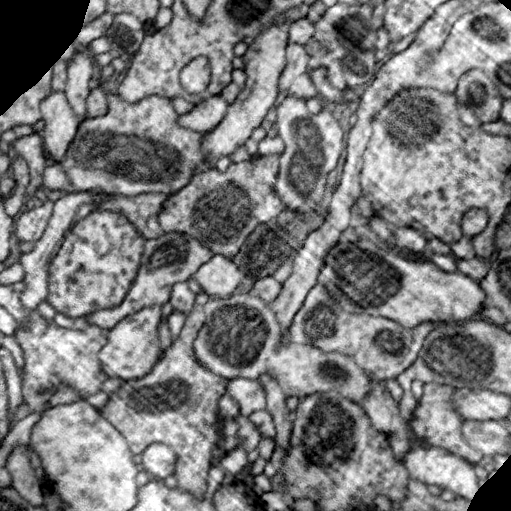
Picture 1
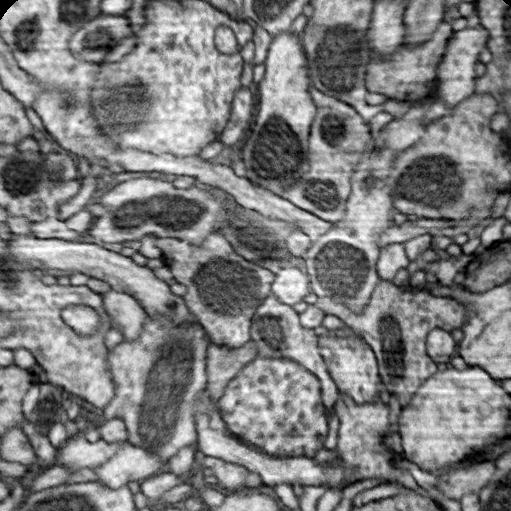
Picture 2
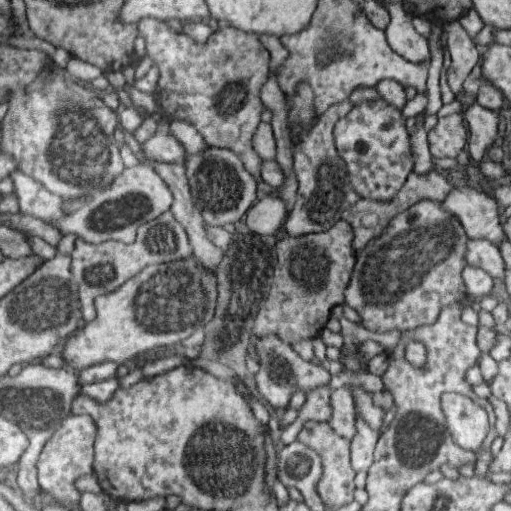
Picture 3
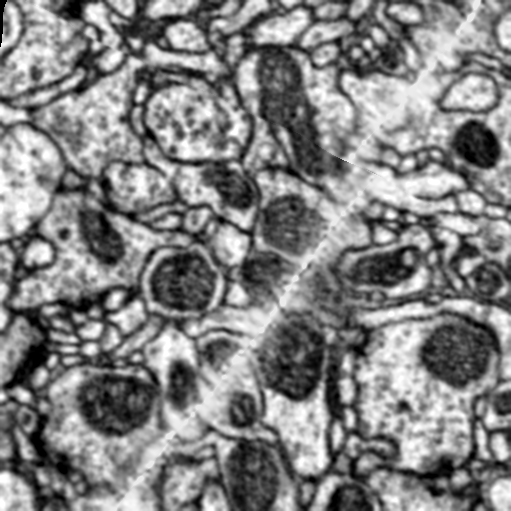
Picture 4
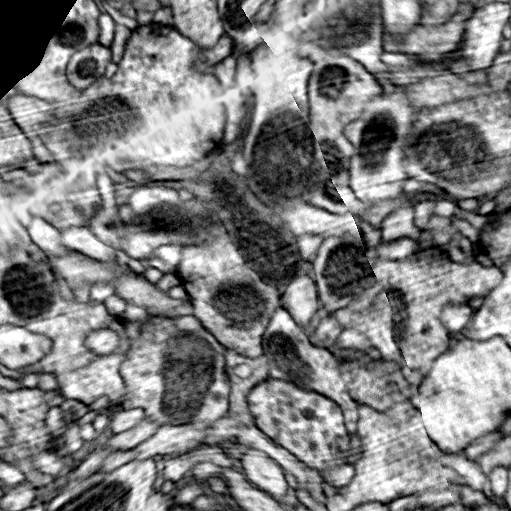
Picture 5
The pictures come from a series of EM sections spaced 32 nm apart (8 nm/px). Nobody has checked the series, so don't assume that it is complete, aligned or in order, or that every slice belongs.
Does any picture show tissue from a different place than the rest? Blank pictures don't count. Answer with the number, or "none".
none

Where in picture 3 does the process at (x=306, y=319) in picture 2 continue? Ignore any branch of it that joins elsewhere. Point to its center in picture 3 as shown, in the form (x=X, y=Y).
(x=272, y=174)

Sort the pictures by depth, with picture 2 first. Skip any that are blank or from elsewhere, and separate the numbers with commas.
2, 1, 4, 5, 3

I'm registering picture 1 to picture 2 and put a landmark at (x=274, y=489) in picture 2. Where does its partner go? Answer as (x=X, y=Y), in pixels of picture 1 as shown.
(x=16, y=264)

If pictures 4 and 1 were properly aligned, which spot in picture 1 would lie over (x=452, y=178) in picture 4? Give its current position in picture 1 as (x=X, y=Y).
(x=270, y=42)

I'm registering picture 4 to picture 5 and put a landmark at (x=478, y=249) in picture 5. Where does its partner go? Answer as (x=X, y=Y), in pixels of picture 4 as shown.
(x=40, y=321)

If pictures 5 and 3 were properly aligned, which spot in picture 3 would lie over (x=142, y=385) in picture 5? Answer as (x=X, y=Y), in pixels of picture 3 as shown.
(x=439, y=289)

